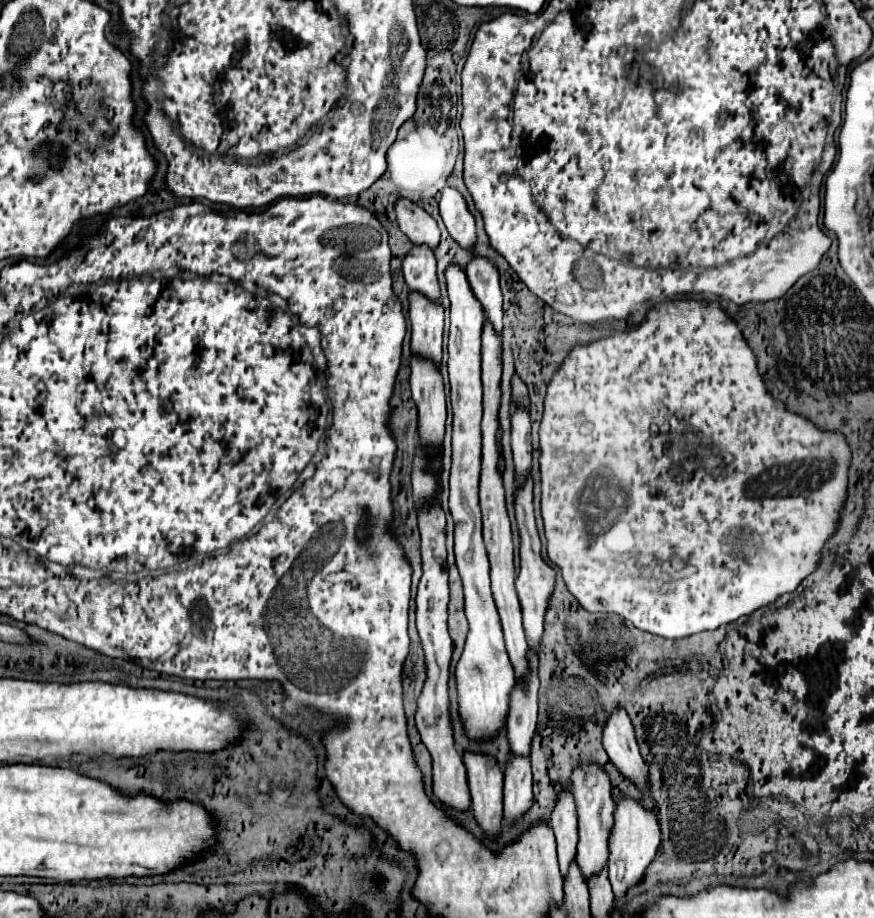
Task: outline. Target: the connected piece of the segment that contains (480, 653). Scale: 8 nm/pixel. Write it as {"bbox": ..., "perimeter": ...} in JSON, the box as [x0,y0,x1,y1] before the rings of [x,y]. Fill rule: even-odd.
{"bbox":[447,264,515,740],"perimeter":[[[451,264],[447,268],[447,288],[449,288],[449,300],[451,300],[451,328],[449,328],[449,386],[451,386],[451,410],[453,410],[453,464],[451,464],[451,476],[449,476],[449,512],[455,522],[455,558],[459,576],[463,580],[465,590],[465,614],[469,622],[469,634],[465,642],[463,656],[455,668],[457,678],[457,692],[459,692],[459,712],[465,722],[467,734],[471,740],[483,740],[491,738],[507,720],[509,714],[509,694],[515,686],[515,672],[511,672],[511,660],[505,650],[503,642],[503,630],[499,624],[499,614],[495,608],[493,592],[489,586],[489,560],[481,536],[481,508],[479,508],[479,472],[481,472],[481,414],[483,414],[483,386],[481,386],[481,330],[483,330],[483,314],[481,304],[473,296],[465,272]]]}

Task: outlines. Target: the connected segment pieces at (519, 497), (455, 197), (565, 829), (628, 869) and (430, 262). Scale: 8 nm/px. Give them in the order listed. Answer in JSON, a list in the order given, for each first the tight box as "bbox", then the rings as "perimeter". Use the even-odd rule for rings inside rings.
[{"bbox":[515,476,555,650],"perimeter":[[[527,476],[525,484],[515,488],[515,518],[517,518],[517,528],[519,528],[519,536],[521,536],[521,548],[519,548],[519,558],[521,558],[521,572],[515,580],[515,588],[517,588],[517,596],[521,600],[521,608],[523,608],[523,628],[525,628],[525,636],[527,642],[537,650],[541,636],[543,636],[543,618],[545,618],[545,610],[547,610],[547,600],[553,592],[553,584],[555,584],[555,570],[551,566],[547,566],[541,558],[541,540],[535,528],[535,518],[533,518],[533,480],[531,476]]]},{"bbox":[439,188,477,250],"perimeter":[[[445,188],[443,198],[439,202],[439,214],[443,218],[443,224],[447,226],[447,232],[451,238],[465,250],[473,250],[477,242],[475,234],[475,218],[467,210],[467,204],[463,196],[455,188]]]},{"bbox":[551,788,577,874],"perimeter":[[[567,788],[559,790],[555,808],[551,812],[551,826],[555,830],[557,838],[557,852],[559,852],[559,866],[561,874],[567,874],[567,868],[577,852],[577,814],[575,814],[575,802]]]},{"bbox":[609,796,661,896],"perimeter":[[[621,796],[613,810],[613,828],[611,828],[611,860],[609,860],[609,880],[615,896],[623,896],[629,886],[641,882],[645,868],[655,858],[657,848],[661,844],[661,830],[657,822],[657,812],[643,806],[643,802],[633,800],[629,796]]]},{"bbox":[403,246,441,300],"perimeter":[[[413,246],[403,260],[403,274],[411,292],[419,292],[429,300],[441,300],[433,250],[425,246]]]}]

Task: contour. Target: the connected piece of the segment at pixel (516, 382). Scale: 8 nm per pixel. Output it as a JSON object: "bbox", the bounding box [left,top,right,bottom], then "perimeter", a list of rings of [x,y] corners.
{"bbox":[513,374,529,408],"perimeter":[[[515,374],[513,376],[513,400],[521,402],[523,400],[523,406],[529,408],[529,394],[527,394],[527,386],[519,380],[519,376]]]}

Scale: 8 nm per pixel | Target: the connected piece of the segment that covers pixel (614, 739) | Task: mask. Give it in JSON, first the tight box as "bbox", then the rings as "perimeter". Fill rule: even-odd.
{"bbox":[603,706,657,808],"perimeter":[[[619,706],[605,720],[603,746],[605,746],[605,752],[609,754],[609,760],[617,766],[617,770],[621,774],[625,774],[627,778],[631,778],[643,790],[645,804],[651,804],[651,808],[653,806],[657,808],[655,800],[647,794],[647,788],[645,788],[647,766],[645,766],[645,760],[639,754],[631,720],[629,720],[627,712]]]}

